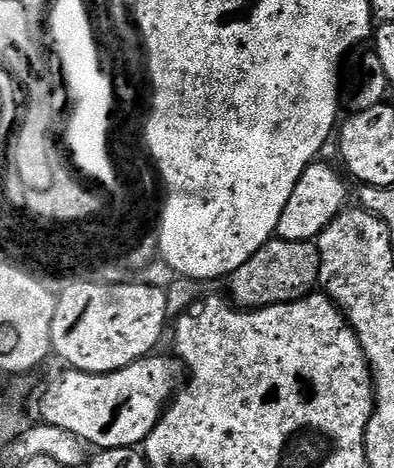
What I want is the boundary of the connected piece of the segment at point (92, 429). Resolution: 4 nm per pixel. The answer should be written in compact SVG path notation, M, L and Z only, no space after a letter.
M146 356L110 374L88 374L66 369L53 383L40 391L41 418L46 426L75 432L97 450L140 447L148 434L159 424L165 408L179 389L179 366L172 357Z

